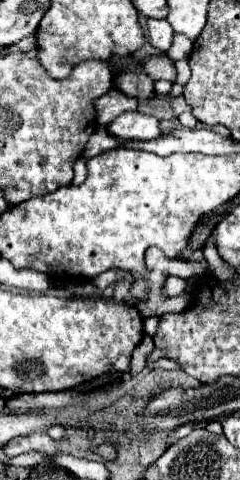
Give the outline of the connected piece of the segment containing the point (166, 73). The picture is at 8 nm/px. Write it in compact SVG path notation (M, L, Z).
M155 56L151 60L147 60L145 64L141 64L143 70L153 78L153 80L169 80L175 82L175 66L167 56Z

